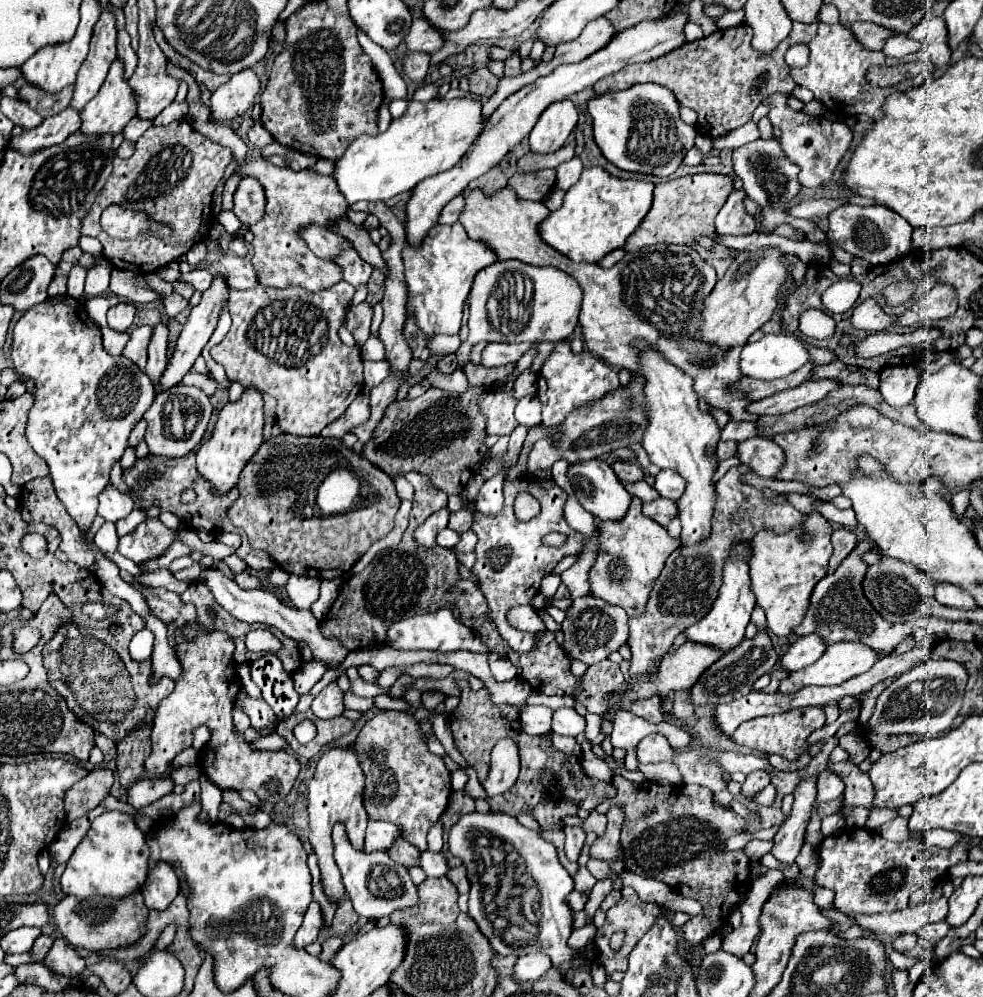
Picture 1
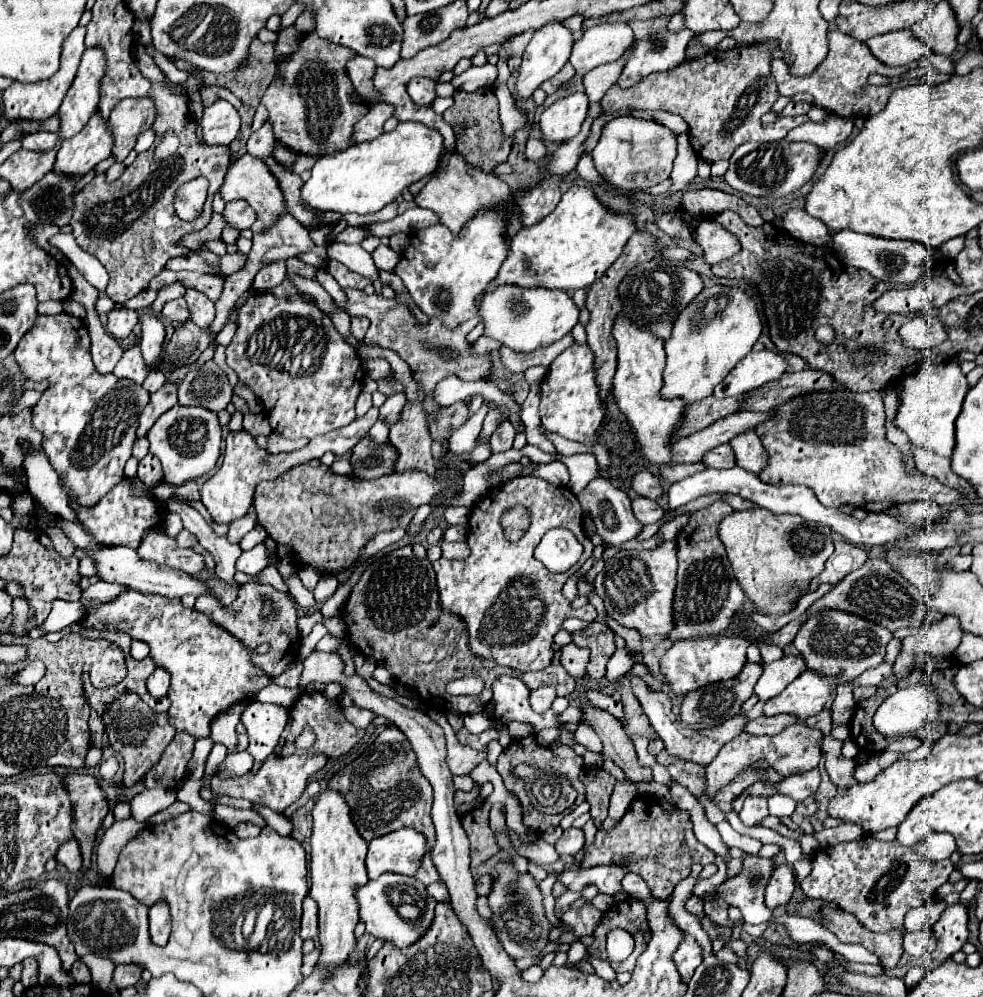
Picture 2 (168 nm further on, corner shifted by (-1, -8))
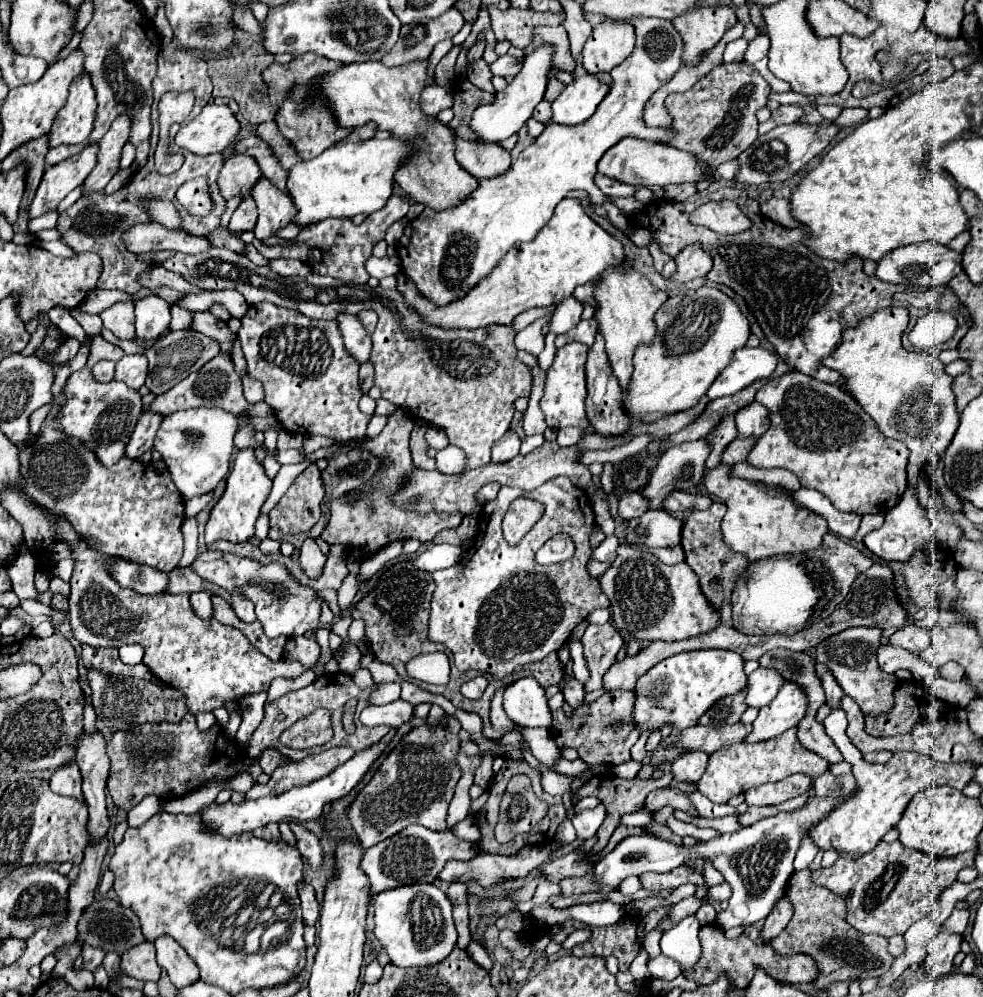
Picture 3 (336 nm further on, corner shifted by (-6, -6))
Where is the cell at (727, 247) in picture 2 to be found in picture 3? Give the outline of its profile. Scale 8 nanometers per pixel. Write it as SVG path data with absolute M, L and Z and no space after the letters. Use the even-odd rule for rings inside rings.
M691 244L683 248L683 252L675 256L675 262L677 262L677 270L671 276L675 284L691 282L695 278L705 276L707 270L711 270L711 258L707 256L707 252L703 252L703 248L699 248L699 244Z

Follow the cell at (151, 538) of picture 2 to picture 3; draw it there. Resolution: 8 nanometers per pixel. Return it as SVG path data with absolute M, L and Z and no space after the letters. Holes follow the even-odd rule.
M207 550L195 558L191 568L203 580L227 590L229 594L233 594L239 588L241 594L255 604L257 620L261 622L261 626L265 628L265 634L269 638L305 636L305 634L315 632L319 626L323 598L317 596L317 590L303 586L297 578L293 578L291 572L279 562L271 562L271 564L263 566L251 558L239 558L233 554Z

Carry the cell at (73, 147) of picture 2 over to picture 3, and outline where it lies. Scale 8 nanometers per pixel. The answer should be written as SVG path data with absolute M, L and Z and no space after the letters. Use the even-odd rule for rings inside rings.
M95 144L87 146L79 156L71 156L71 160L65 160L63 164L49 166L29 206L29 218L55 210L59 202L89 176L91 168L95 168Z

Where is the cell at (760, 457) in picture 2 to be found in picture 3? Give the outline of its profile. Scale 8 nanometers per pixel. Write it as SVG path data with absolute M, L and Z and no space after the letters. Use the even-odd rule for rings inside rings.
M753 402L735 414L735 422L737 422L739 438L747 438L747 436L759 438L769 428L769 412L763 404Z

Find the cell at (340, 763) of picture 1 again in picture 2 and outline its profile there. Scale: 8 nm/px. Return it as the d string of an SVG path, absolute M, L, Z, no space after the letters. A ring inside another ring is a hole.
M332 788L320 792L312 808L312 818L314 818L314 828L310 838L312 844L310 898L318 902L318 920L320 920L318 938L322 944L322 956L318 966L334 968L336 964L348 960L356 944L354 928L360 918L358 918L358 904L354 902L354 886L368 882L368 872L364 866L368 844L358 834L350 816L350 806L346 804L344 796L340 792L334 792Z

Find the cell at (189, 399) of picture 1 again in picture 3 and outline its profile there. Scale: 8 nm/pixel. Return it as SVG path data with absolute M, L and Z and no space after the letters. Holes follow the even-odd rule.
M223 408L179 410L161 420L155 436L155 450L163 456L175 486L185 500L211 492L229 472L233 454L233 436L239 430L239 418Z

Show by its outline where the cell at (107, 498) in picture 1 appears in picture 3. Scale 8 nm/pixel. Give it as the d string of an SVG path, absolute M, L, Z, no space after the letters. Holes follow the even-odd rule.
M51 424L43 426L35 440L27 448L19 450L19 472L23 480L23 492L31 496L31 500L35 500L35 504L41 508L65 516L73 530L87 538L97 552L137 564L147 564L163 572L171 572L179 564L183 554L181 522L185 514L185 502L169 472L157 472L153 464L143 464L131 458L121 458L113 464L113 468L105 468L95 452L91 452L81 440L67 436L63 430Z

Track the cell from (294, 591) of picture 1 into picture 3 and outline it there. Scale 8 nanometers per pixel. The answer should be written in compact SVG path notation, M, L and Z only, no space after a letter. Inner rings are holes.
M305 538L303 546L301 546L301 554L299 554L299 560L301 560L301 566L303 570L307 572L309 578L317 578L323 570L323 564L325 564L325 554L319 550L317 542L313 538Z

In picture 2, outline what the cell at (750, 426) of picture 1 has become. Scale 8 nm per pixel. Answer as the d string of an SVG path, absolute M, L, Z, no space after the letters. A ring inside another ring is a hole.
M834 390L834 392L814 392L806 394L806 398L796 398L794 402L786 402L786 406L778 406L782 410L778 418L766 422L766 426L758 426L756 434L762 440L762 446L770 454L770 464L762 470L762 482L772 486L800 484L814 490L816 498L828 506L838 508L840 504L852 504L866 512L884 512L896 504L906 504L914 500L932 500L940 506L952 506L962 502L964 492L960 488L950 488L922 474L918 468L906 470L904 454L900 448L886 440L884 428L884 404L880 392L850 392L850 390Z

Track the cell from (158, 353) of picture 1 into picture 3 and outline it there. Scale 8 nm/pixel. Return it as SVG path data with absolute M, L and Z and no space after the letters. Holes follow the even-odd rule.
M143 298L135 302L135 326L137 326L137 338L149 342L163 336L169 328L169 304L159 298Z

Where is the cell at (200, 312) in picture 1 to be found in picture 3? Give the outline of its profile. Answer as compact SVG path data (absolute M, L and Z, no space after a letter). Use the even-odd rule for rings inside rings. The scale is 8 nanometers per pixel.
M153 412L141 414L141 418L139 418L139 422L137 422L127 446L125 446L127 458L135 460L153 448L153 438L155 438L155 432L159 428L159 422L161 422L159 414L153 414Z

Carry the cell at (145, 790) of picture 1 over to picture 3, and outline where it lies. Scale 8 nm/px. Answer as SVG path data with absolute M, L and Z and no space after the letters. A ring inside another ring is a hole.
M147 796L147 800L139 802L135 808L129 810L129 814L127 814L127 824L129 824L131 828L145 824L153 814L161 812L161 804L163 804L163 800L159 800L159 798L155 798L155 796Z

